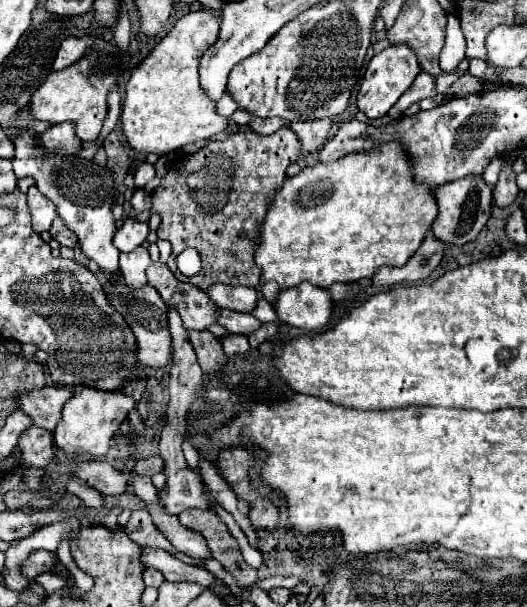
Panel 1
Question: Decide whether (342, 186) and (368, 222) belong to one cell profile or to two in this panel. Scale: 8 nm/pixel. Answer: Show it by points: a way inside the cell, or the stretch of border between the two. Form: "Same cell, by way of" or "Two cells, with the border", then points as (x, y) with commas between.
Same cell, by way of (351, 213)

